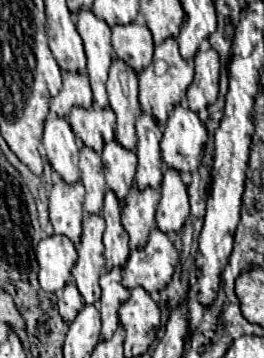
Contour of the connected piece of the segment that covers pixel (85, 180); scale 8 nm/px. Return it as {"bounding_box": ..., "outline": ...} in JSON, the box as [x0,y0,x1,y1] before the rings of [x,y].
{"bounding_box":[80,147,106,215],"outline":[[[82,147],[80,149],[80,173],[82,173],[82,185],[86,187],[86,201],[84,211],[88,215],[98,215],[102,211],[102,201],[106,193],[104,183],[104,165],[96,151]]]}

